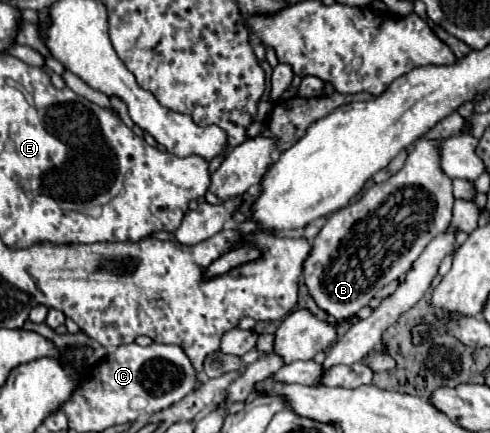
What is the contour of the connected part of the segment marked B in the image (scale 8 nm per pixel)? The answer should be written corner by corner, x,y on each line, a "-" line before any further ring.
420,137
396,175
330,215
304,263
306,287
322,311
336,319
356,315
376,291
406,275
426,243
448,229
454,197
452,179
440,167
440,145
440,139

